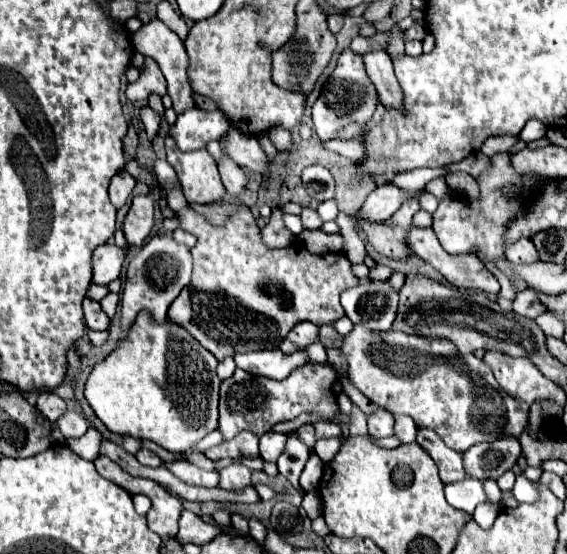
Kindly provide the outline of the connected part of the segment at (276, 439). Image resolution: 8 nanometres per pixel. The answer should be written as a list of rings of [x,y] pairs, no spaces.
[[[268,432],[260,438],[260,456],[268,462],[276,462],[278,456],[284,452],[284,446],[286,446],[286,434]]]

